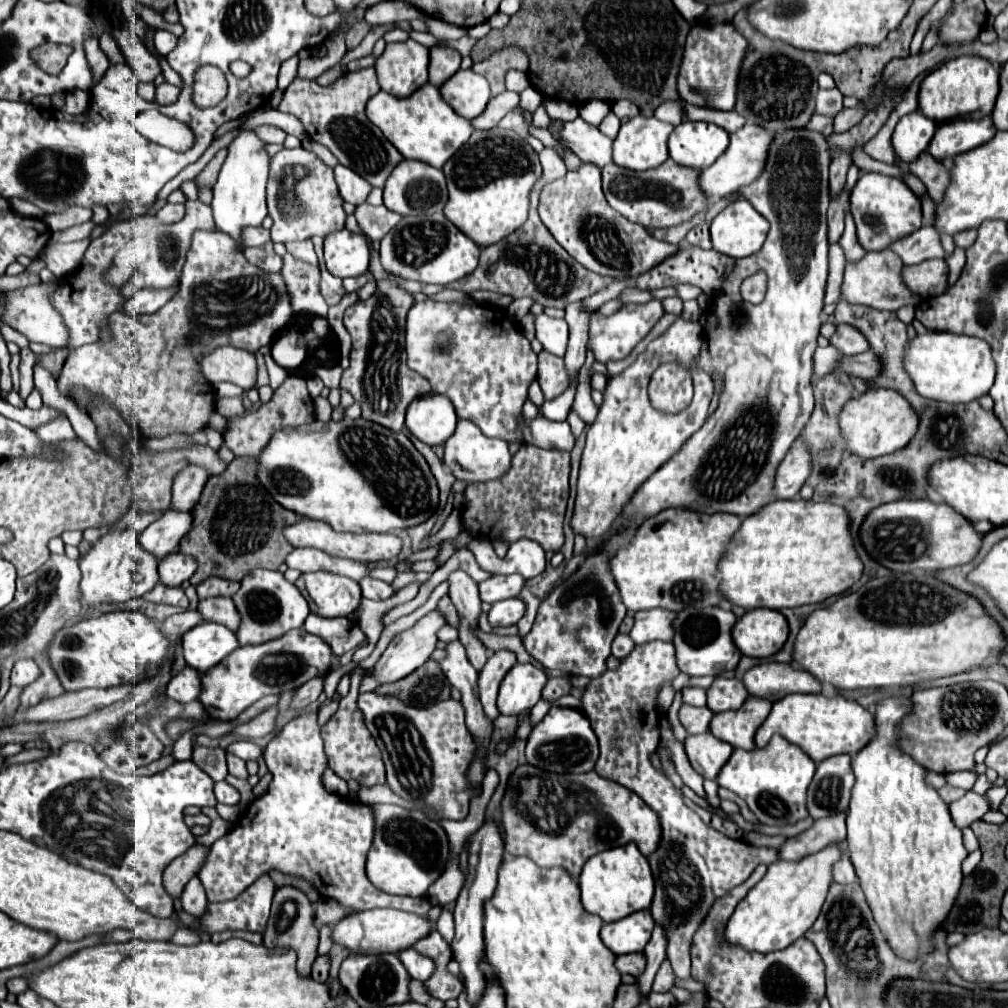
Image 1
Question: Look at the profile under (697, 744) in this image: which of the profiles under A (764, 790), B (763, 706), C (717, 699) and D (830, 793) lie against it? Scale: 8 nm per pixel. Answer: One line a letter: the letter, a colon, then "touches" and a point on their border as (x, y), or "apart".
A: touches (725, 763)
B: touches (721, 739)
C: apart
D: apart

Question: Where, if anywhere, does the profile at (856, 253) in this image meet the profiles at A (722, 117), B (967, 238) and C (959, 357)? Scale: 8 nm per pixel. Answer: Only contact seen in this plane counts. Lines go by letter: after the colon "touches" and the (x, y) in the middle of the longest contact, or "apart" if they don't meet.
A: apart
B: apart
C: apart

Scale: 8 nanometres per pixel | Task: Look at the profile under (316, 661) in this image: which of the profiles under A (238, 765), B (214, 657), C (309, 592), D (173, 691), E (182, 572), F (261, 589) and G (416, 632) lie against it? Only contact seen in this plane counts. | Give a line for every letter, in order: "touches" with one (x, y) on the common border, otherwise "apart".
A: apart
B: touches (220, 662)
C: apart
D: touches (201, 686)
E: apart
F: touches (271, 640)
G: apart

